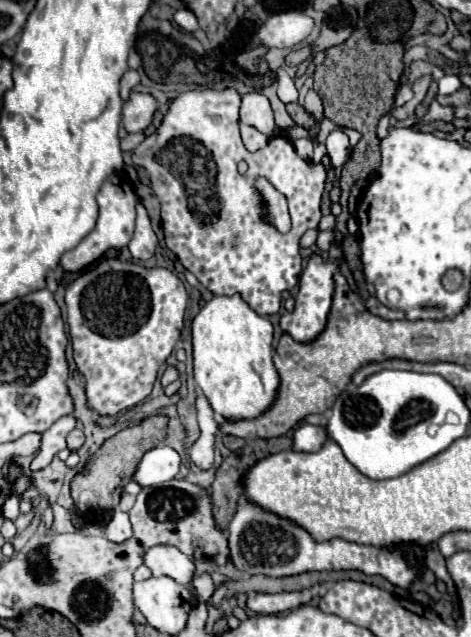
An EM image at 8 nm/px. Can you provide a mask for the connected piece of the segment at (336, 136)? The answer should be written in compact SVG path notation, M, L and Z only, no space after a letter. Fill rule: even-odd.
M336 129L336 131L330 131L326 140L326 149L328 157L330 157L330 167L332 169L338 169L346 163L348 159L348 153L350 153L350 145L348 145L348 137Z

